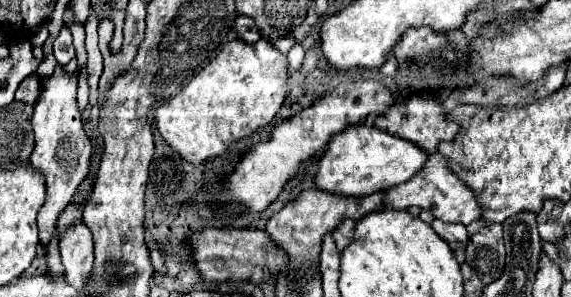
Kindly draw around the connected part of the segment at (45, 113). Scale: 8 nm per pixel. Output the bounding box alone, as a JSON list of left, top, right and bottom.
[31,65,91,245]

